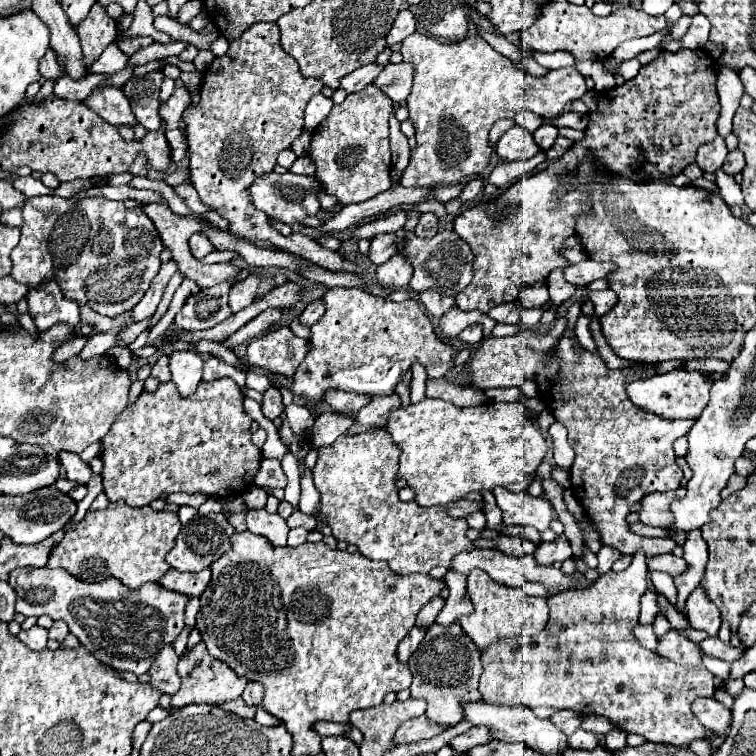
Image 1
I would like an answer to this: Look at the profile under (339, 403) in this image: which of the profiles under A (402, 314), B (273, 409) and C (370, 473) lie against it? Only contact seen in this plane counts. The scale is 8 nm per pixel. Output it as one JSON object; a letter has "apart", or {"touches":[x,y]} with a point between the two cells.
{"A":{"touches":[344,391]},"B":"apart","C":"apart"}

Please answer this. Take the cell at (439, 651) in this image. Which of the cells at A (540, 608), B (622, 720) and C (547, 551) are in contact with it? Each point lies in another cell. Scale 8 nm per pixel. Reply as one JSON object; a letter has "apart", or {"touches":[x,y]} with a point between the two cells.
{"A":{"touches":[469,637]},"B":{"touches":[479,677]},"C":"apart"}

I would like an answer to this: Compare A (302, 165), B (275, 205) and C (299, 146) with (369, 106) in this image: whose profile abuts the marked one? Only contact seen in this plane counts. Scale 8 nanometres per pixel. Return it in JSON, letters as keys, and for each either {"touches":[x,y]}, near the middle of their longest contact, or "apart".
{"A":{"touches":[312,162]},"B":{"touches":[317,179]},"C":{"touches":[309,142]}}

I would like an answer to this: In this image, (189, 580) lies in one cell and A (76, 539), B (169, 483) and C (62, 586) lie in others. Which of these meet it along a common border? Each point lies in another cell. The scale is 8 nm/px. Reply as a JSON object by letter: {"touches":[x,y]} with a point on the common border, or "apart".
{"A":{"touches":[164,575]},"B":"apart","C":{"touches":[173,590]}}

